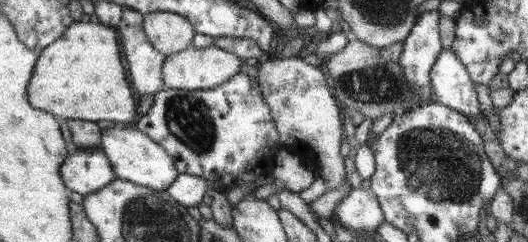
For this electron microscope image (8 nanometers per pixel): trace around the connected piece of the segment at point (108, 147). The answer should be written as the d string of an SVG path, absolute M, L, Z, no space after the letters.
M135 124L126 128L113 126L104 129L100 147L106 156L109 156L118 179L134 181L136 184L158 190L168 190L181 173L170 153Z

